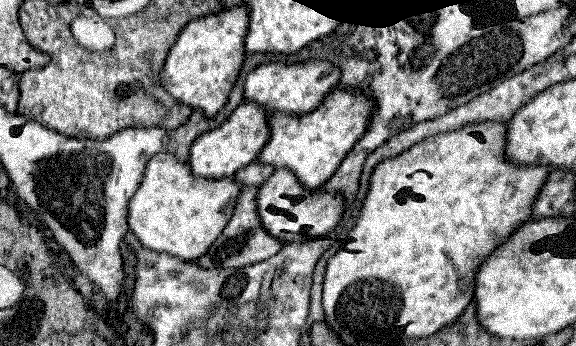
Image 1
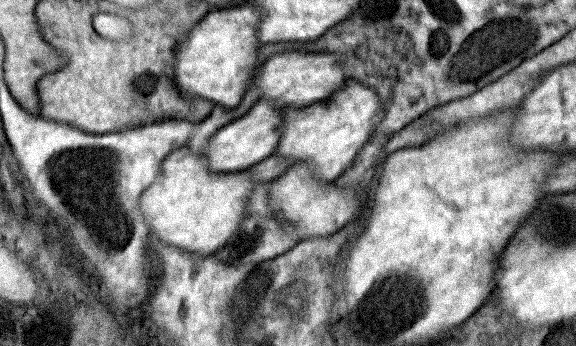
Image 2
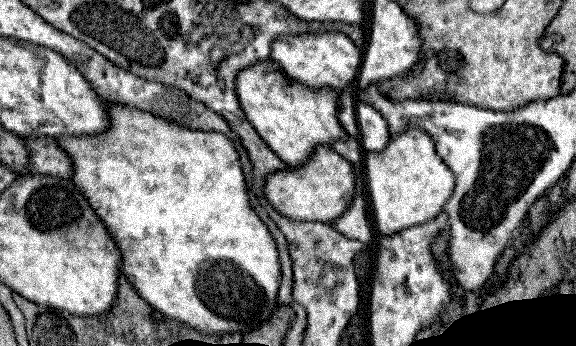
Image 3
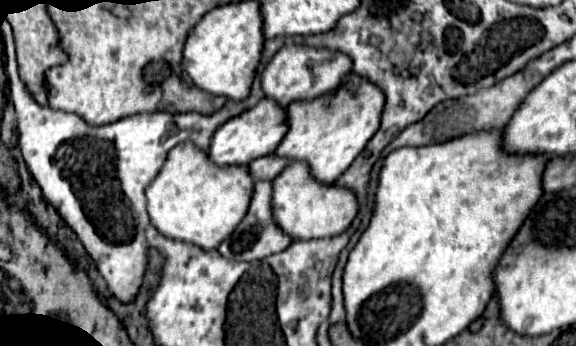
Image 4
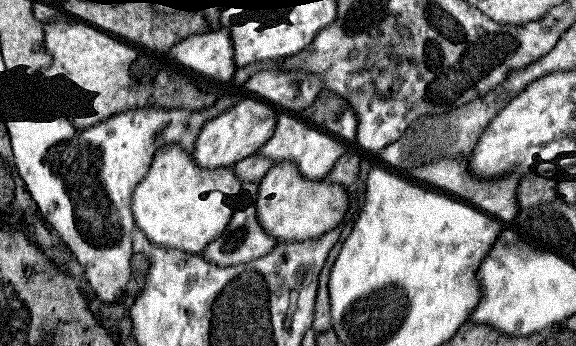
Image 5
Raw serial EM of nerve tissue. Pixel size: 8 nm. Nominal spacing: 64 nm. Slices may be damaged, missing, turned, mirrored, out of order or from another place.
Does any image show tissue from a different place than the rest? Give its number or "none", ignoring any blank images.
none

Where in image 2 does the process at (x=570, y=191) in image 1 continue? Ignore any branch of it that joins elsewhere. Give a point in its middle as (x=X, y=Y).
(x=571, y=176)

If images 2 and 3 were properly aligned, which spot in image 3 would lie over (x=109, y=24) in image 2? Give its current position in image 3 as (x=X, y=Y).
(x=486, y=1)

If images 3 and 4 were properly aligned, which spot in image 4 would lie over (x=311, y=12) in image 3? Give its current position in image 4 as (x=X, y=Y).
(x=318, y=24)

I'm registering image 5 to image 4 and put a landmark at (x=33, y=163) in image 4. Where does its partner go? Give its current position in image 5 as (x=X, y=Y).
(x=24, y=165)

